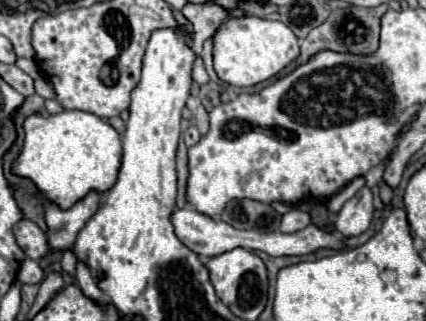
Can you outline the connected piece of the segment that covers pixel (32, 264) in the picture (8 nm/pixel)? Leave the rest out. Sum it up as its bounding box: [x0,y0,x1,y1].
[18,259,44,285]

